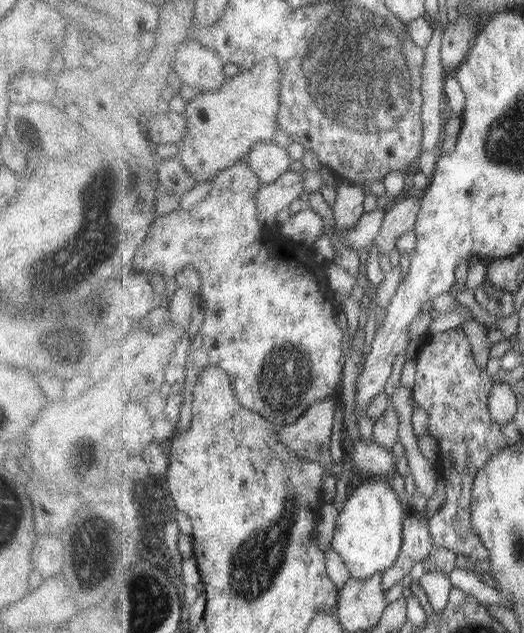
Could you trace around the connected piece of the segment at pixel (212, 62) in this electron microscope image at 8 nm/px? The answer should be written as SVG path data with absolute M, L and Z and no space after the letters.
M195 39L176 44L174 51L172 67L182 86L203 92L216 92L223 87L227 78L217 51Z

